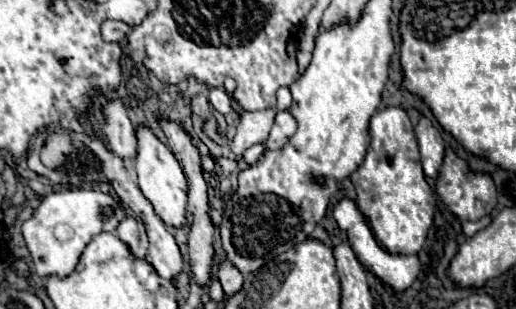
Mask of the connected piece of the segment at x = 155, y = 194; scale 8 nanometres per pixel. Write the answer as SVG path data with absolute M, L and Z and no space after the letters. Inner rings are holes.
M139 127L137 131L137 159L135 169L139 177L139 189L147 197L147 201L153 205L157 217L165 225L171 225L175 229L181 229L187 223L187 191L189 185L185 181L185 173L173 153L153 135L149 127Z

